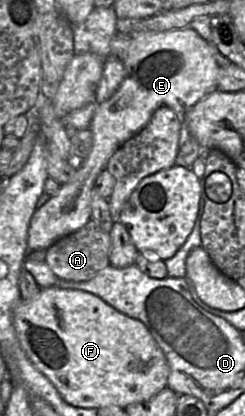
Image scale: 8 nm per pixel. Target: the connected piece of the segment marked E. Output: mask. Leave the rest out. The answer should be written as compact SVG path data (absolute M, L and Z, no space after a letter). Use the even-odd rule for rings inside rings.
M190 28L135 34L129 47L128 56L124 61L124 79L121 85L110 99L96 105L89 128L93 136L91 152L82 161L81 166L76 169L71 181L61 185L58 193L51 196L32 215L27 238L29 251L47 250L54 243L83 227L91 219L91 201L96 179L103 170L106 170L108 161L117 149L140 132L160 107L174 110L183 117L190 108L218 89L218 74L219 65L213 55L213 48Z

